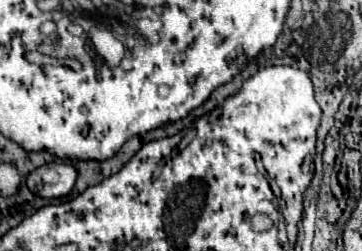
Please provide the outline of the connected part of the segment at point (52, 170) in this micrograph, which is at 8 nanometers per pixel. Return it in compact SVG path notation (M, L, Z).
M45 163L27 175L27 187L31 193L43 199L57 199L71 193L77 181L77 171L69 163Z

